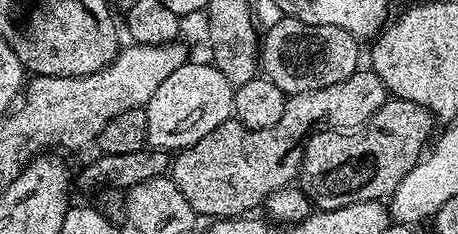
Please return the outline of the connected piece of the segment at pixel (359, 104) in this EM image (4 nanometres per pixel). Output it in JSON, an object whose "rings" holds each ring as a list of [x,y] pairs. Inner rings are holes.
{"rings":[[[360,69],[336,85],[324,89],[312,89],[287,98],[284,117],[268,129],[252,129],[231,117],[226,119],[208,137],[196,141],[196,145],[184,147],[172,159],[172,178],[198,217],[242,217],[253,207],[261,208],[272,193],[281,187],[289,187],[299,178],[302,165],[302,149],[307,139],[319,129],[357,129],[362,127],[384,106],[388,92],[384,81],[372,69]]]}

